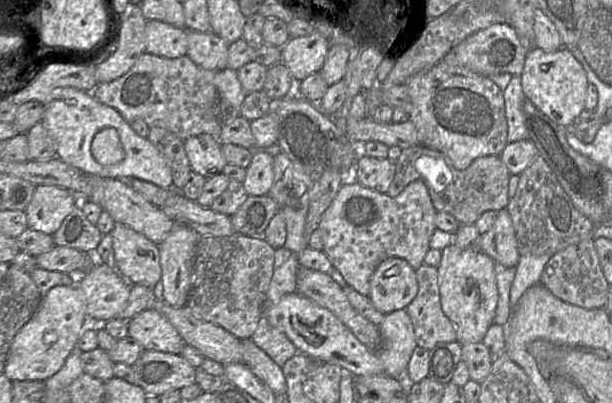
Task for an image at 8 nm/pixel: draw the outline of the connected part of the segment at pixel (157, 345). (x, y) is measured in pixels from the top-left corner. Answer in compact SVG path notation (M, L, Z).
M148 308L128 322L128 336L139 342L145 351L159 351L180 355L185 341L160 312Z

